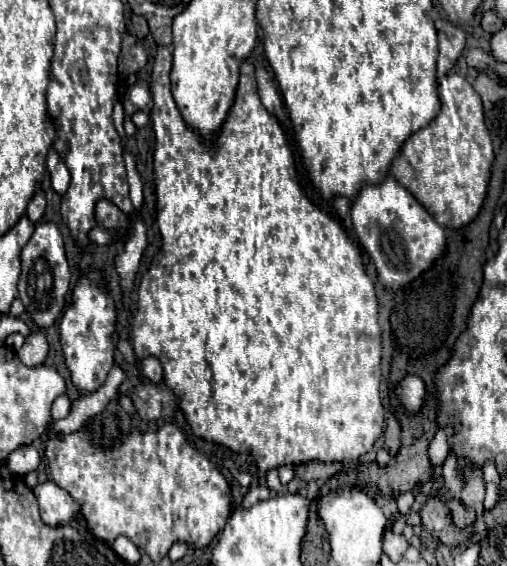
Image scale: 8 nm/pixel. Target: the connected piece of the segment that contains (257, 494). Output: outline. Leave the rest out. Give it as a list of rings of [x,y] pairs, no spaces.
[[[256,486],[256,488],[250,488],[250,492],[244,496],[242,506],[244,506],[244,508],[250,508],[250,506],[254,506],[256,502],[268,500],[268,498],[270,498],[270,490],[268,490],[268,488],[262,488],[262,486]]]

